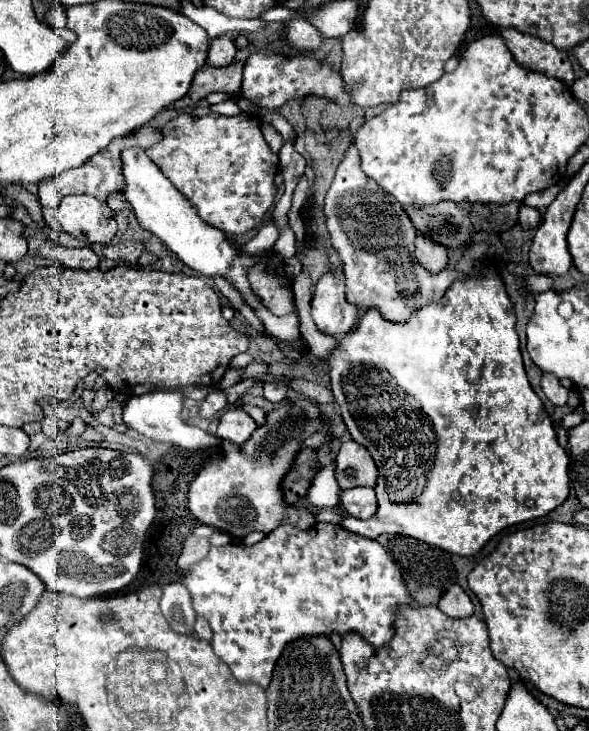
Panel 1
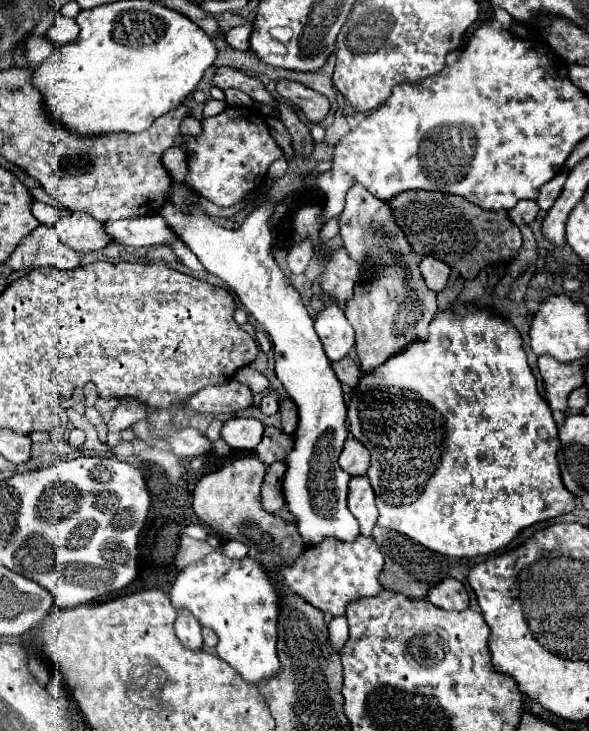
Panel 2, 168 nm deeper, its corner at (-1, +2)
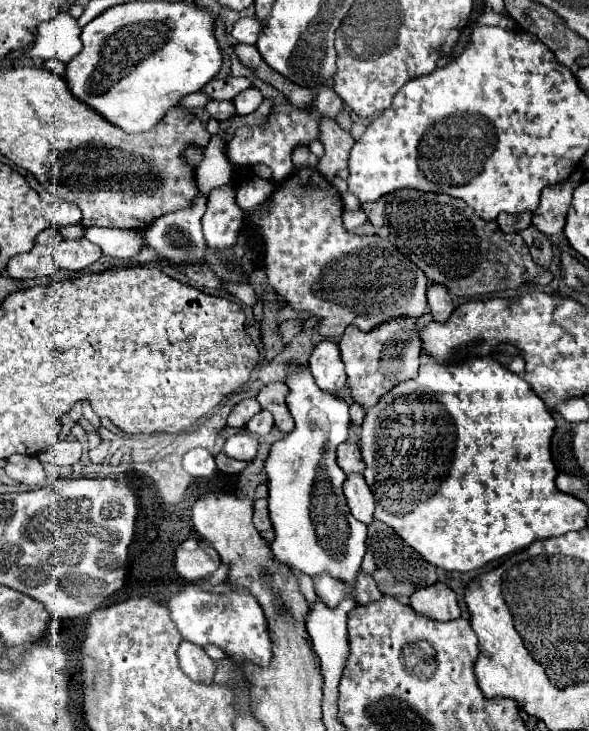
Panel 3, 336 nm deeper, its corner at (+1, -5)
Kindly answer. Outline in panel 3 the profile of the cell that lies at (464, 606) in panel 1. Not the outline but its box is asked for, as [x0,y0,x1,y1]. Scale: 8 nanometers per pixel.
[410,582,460,622]

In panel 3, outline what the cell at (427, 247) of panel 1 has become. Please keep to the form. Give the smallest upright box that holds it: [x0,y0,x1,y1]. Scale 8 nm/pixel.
[426,282,454,322]

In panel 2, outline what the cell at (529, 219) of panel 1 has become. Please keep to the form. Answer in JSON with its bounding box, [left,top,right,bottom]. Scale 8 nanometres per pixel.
[508,201,540,227]

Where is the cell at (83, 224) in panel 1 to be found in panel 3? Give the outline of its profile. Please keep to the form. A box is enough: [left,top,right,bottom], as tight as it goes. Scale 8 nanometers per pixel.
[54,238,100,270]

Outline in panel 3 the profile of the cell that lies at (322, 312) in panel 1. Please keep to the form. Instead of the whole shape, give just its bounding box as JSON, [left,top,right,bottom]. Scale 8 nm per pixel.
[310,340,346,392]

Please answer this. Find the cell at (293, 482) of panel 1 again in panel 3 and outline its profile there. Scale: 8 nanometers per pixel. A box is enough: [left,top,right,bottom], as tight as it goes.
[254,482,272,532]

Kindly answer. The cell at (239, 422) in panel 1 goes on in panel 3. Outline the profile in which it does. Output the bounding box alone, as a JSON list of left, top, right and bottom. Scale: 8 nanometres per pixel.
[224,432,258,460]

